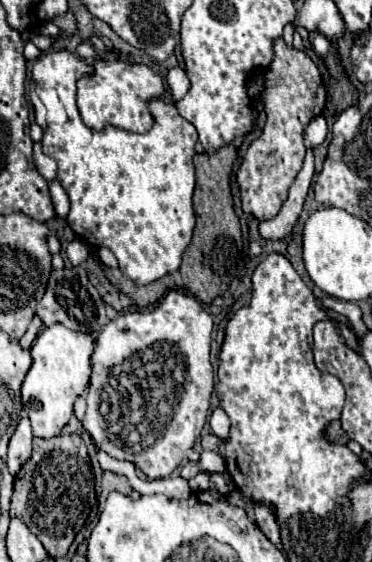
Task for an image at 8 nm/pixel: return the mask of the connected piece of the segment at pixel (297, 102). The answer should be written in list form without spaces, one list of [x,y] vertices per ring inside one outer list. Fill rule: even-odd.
[[[283,39],[275,41],[275,59],[269,65],[265,77],[265,89],[261,93],[265,101],[267,123],[263,133],[249,145],[249,151],[237,171],[237,183],[241,189],[243,211],[259,221],[273,219],[287,199],[287,191],[301,171],[305,157],[305,127],[317,115],[321,115],[325,103],[325,87],[315,63],[293,47],[287,47]]]

